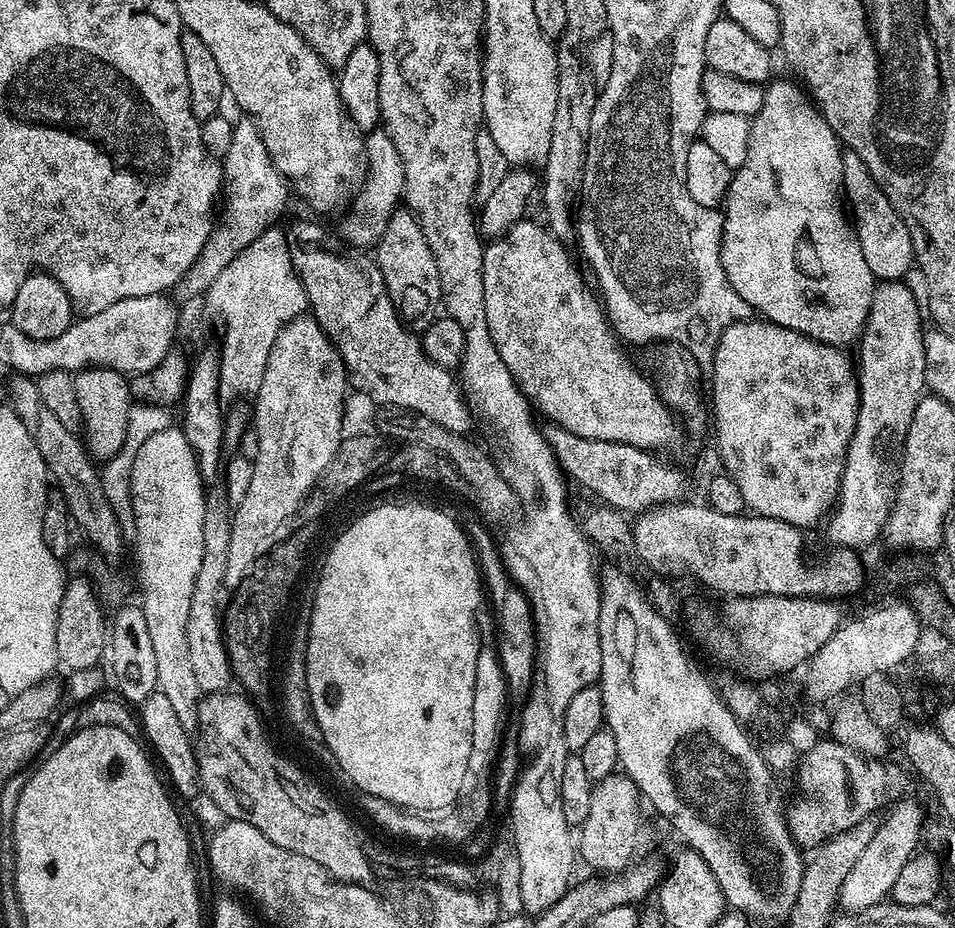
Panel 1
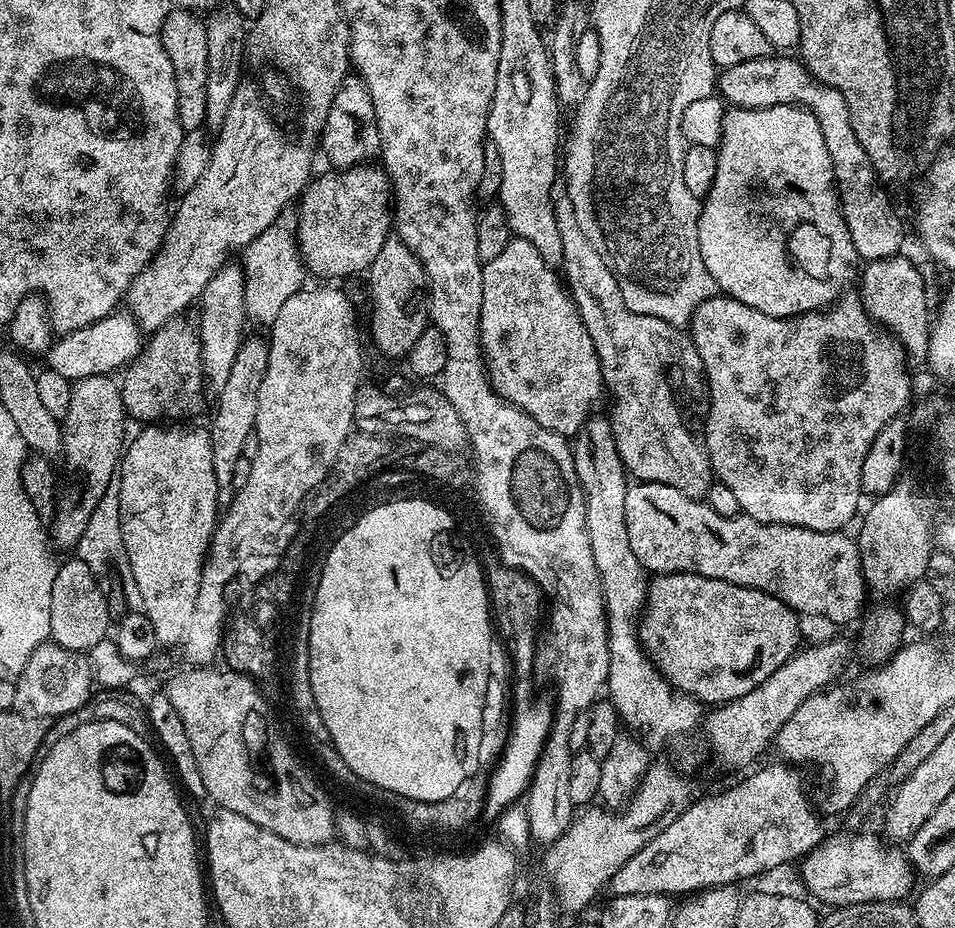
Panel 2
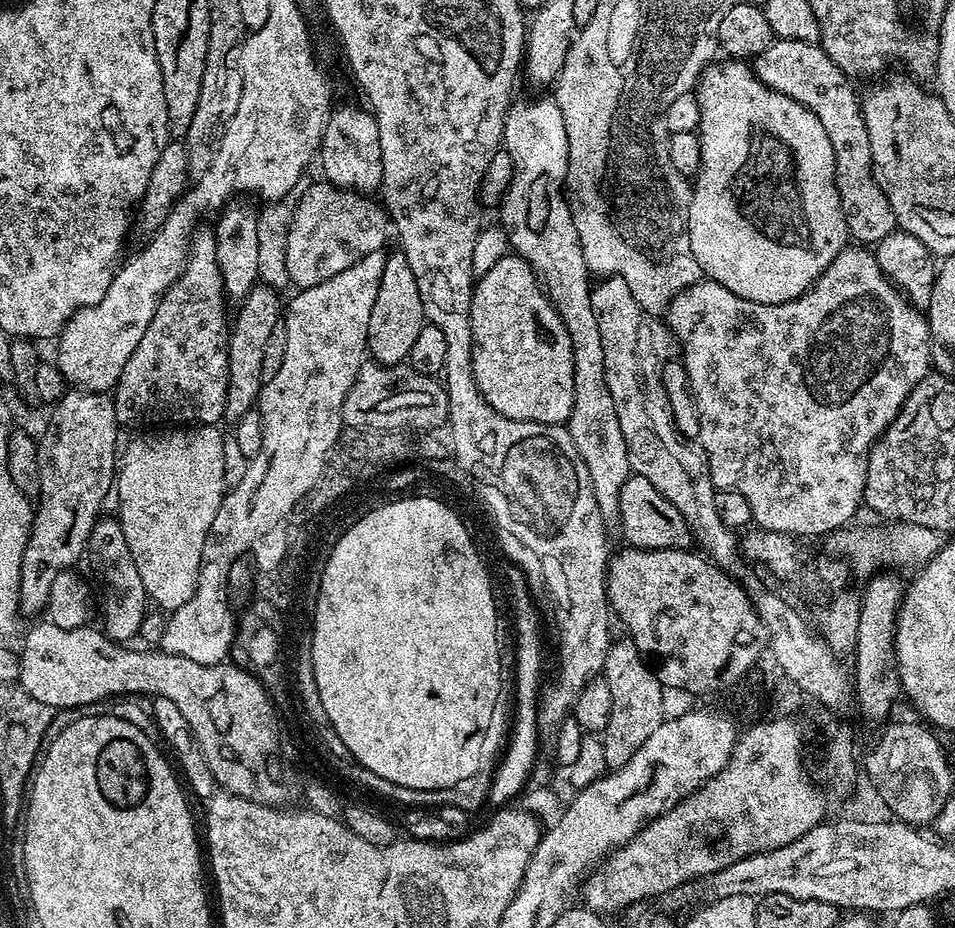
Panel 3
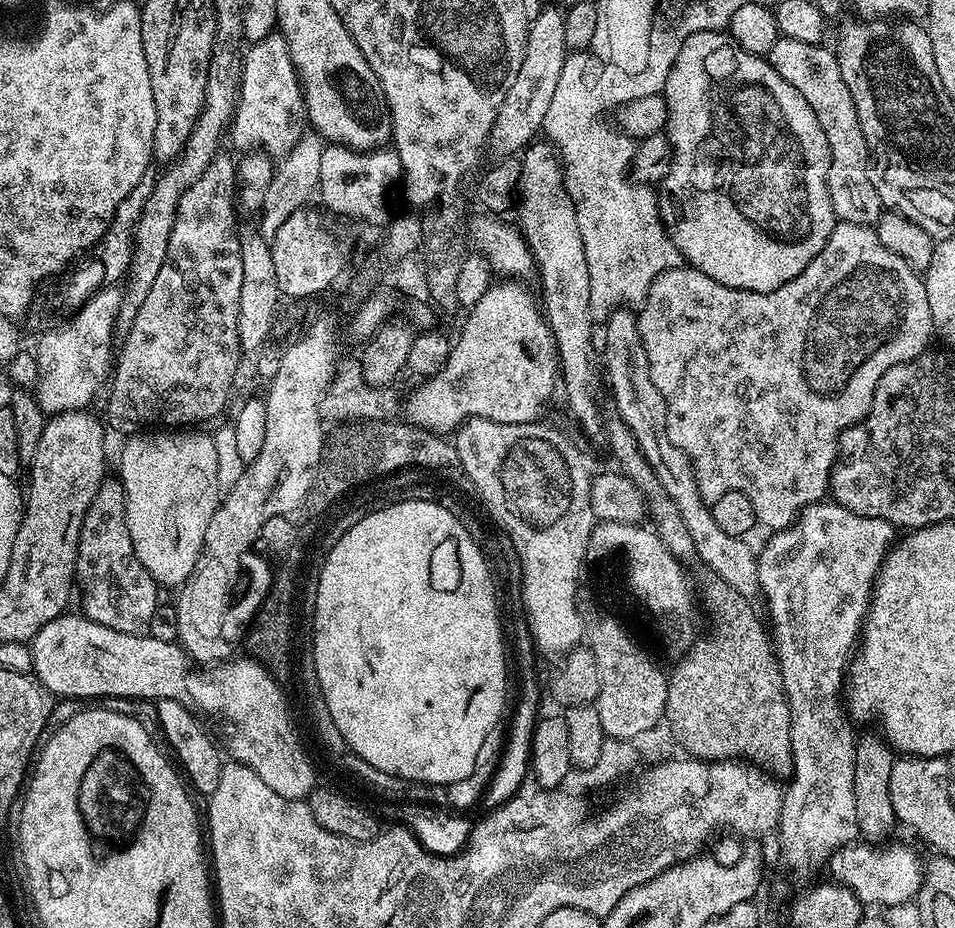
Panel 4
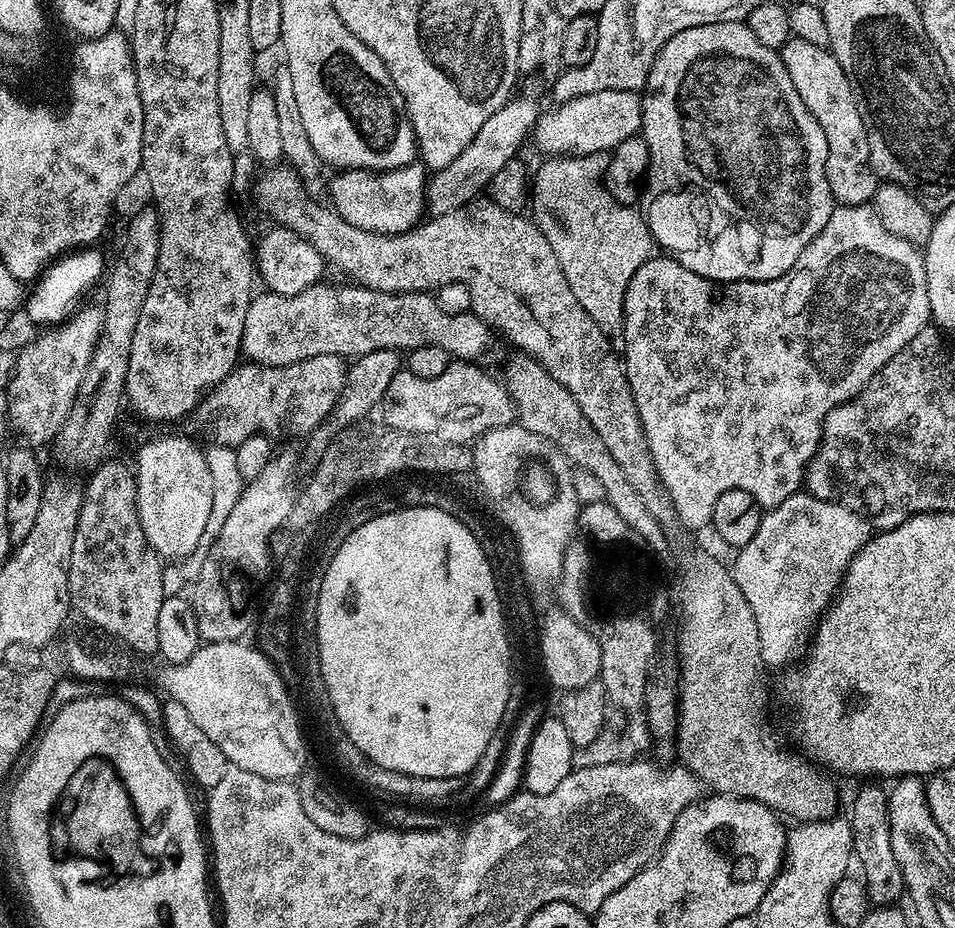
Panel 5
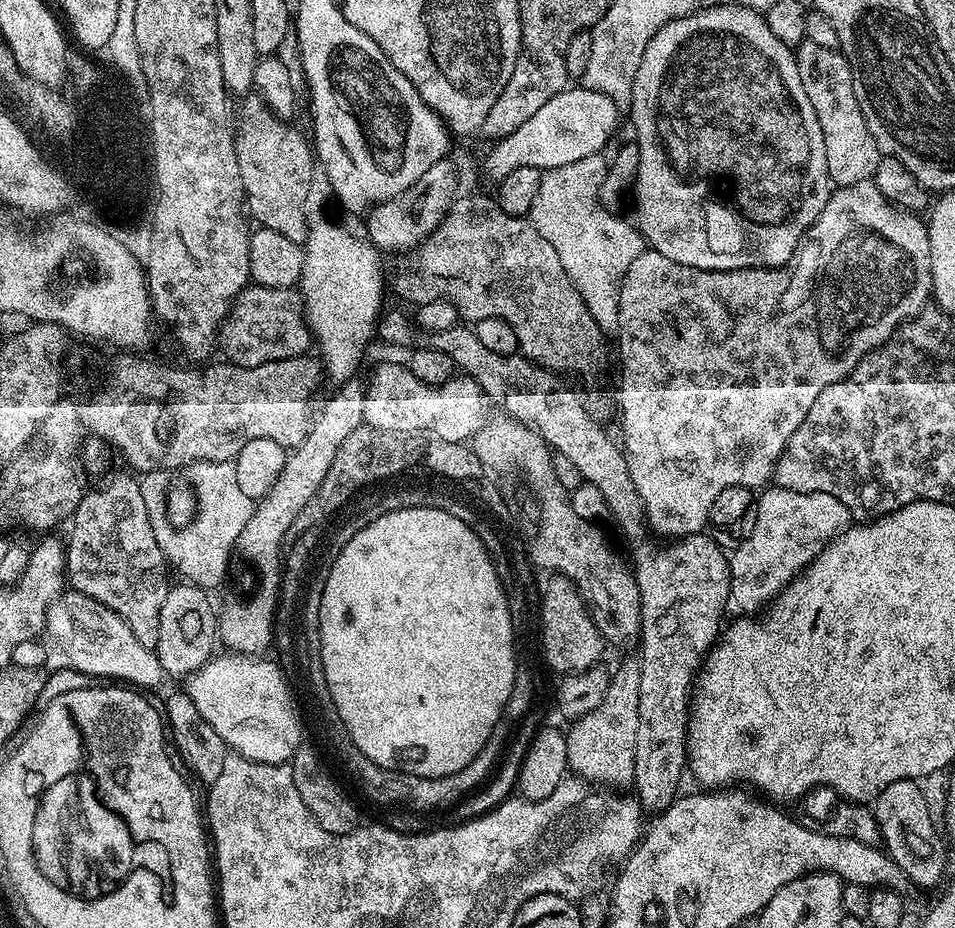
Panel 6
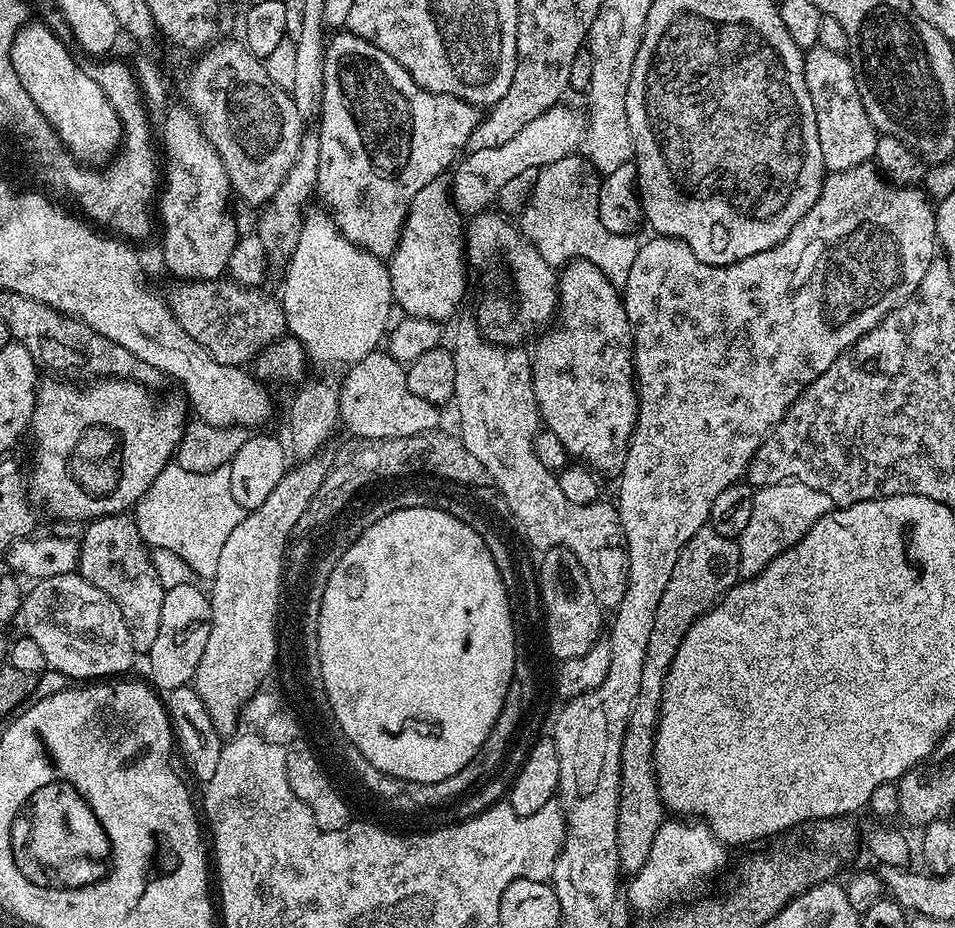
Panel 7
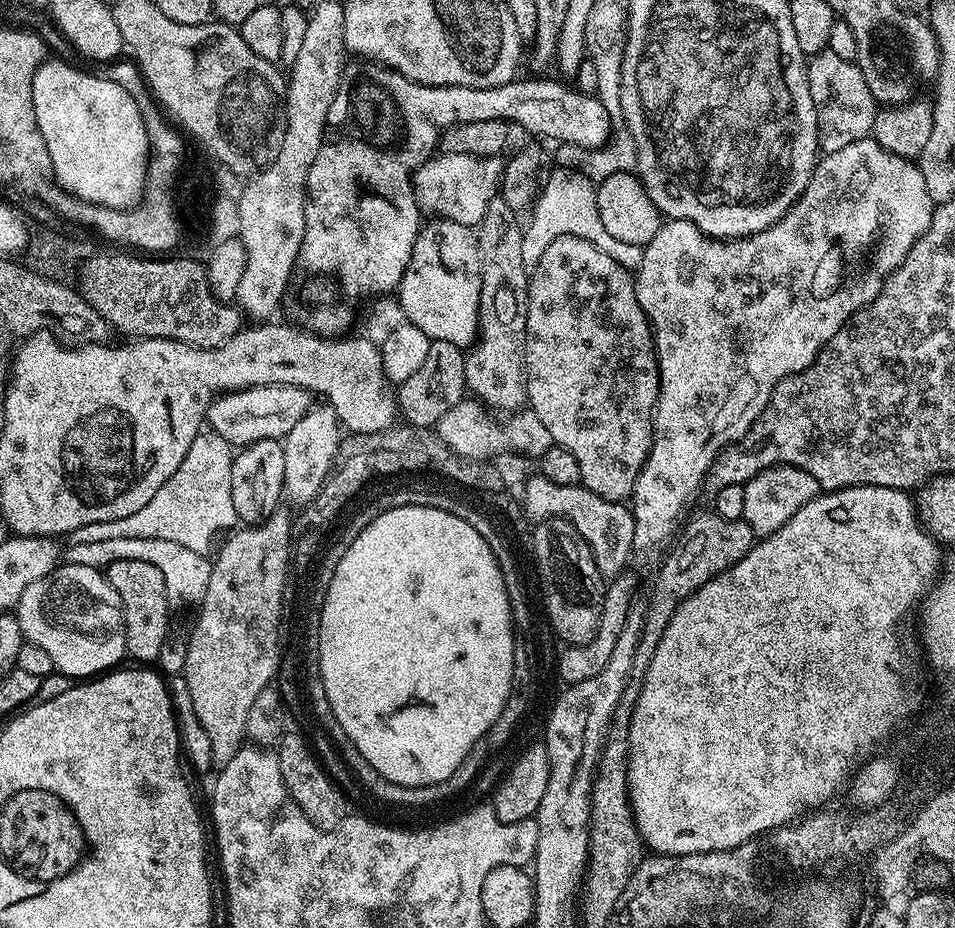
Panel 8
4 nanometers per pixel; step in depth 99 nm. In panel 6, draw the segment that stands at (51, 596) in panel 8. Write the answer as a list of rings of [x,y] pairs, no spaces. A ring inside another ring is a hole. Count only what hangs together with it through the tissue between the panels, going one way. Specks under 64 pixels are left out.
[[[65,590],[48,607],[46,632],[56,639],[65,658],[88,676],[117,676],[120,679],[117,681],[127,682],[140,690],[156,688],[160,683],[165,683],[166,677],[155,651],[142,646],[142,642],[130,634],[130,628],[122,622],[122,618],[118,618],[118,614],[80,592]]]

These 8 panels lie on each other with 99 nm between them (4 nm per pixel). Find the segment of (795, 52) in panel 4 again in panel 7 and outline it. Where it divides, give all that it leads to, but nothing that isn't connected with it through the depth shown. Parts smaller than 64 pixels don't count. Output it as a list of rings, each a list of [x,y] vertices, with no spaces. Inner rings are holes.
[[[817,44],[804,52],[804,77],[810,102],[814,102],[814,118],[818,122],[818,146],[822,146],[822,162],[828,172],[850,170],[871,161],[876,154],[878,133],[862,106],[854,66],[845,54],[826,50]]]

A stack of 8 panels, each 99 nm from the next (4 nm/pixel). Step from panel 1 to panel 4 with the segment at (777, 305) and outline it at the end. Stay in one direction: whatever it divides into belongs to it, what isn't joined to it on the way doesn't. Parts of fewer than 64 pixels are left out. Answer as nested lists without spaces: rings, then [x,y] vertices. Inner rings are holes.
[[[727,31],[695,32],[687,36],[684,45],[678,50],[678,58],[670,70],[664,83],[662,93],[668,107],[668,122],[666,135],[672,147],[672,161],[668,164],[668,175],[664,177],[663,187],[668,187],[672,200],[676,203],[676,212],[680,217],[676,220],[674,239],[680,255],[691,267],[697,268],[702,274],[714,278],[722,286],[730,286],[738,290],[751,292],[773,292],[786,282],[790,282],[820,253],[822,246],[830,238],[830,234],[837,226],[834,206],[830,206],[830,190],[828,189],[828,167],[832,161],[830,146],[826,142],[826,134],[806,98],[774,70],[774,66],[767,58],[756,56],[753,52],[742,50],[733,36]]]

